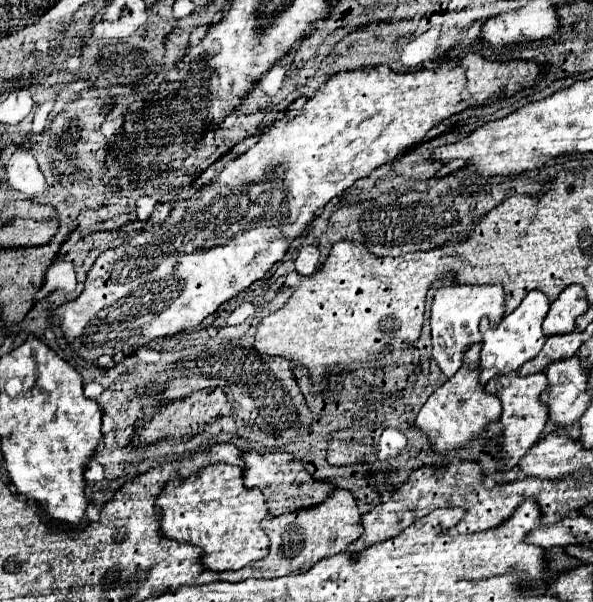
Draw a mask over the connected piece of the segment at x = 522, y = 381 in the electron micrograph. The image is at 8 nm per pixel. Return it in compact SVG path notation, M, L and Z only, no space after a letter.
M509 373L505 377L495 377L493 381L489 381L489 385L485 385L485 393L497 395L503 403L503 413L499 419L499 423L503 425L501 453L497 455L499 473L511 471L523 459L523 455L541 439L541 433L547 423L547 409L545 405L539 403L539 395L545 389L545 385L547 385L545 373L535 373L527 377L521 377L519 373Z

